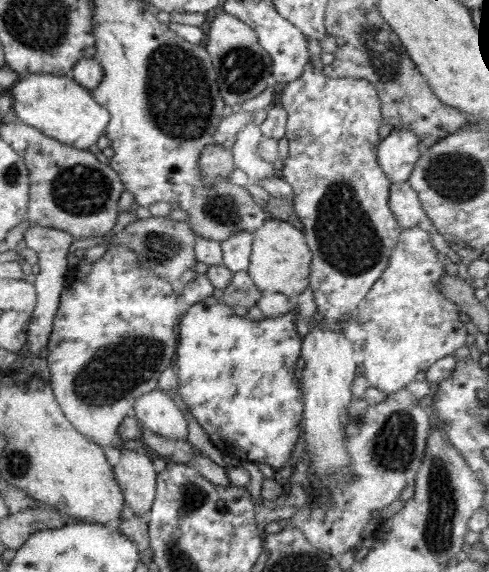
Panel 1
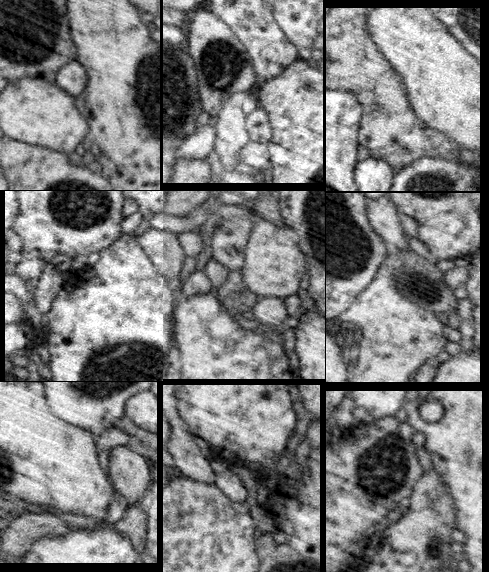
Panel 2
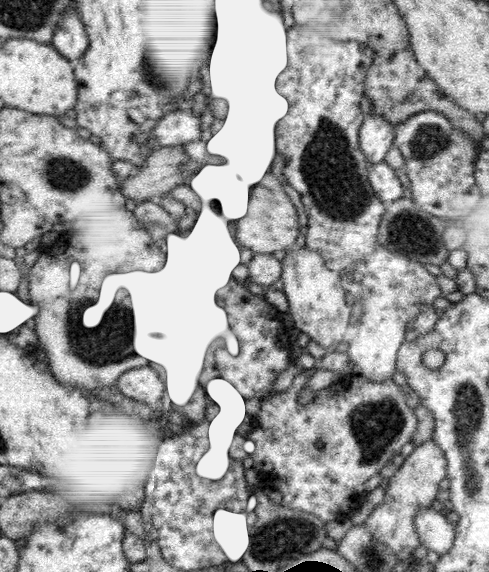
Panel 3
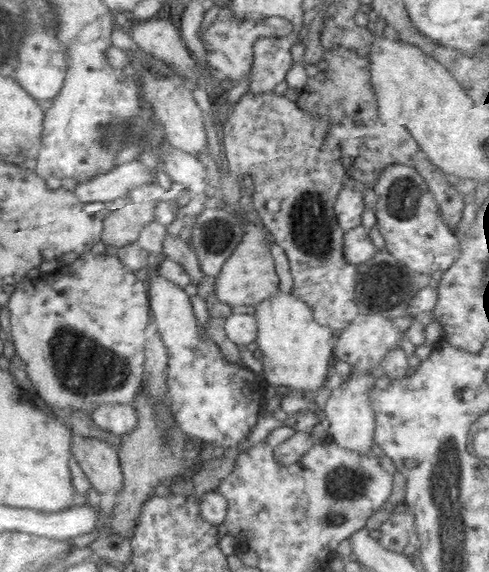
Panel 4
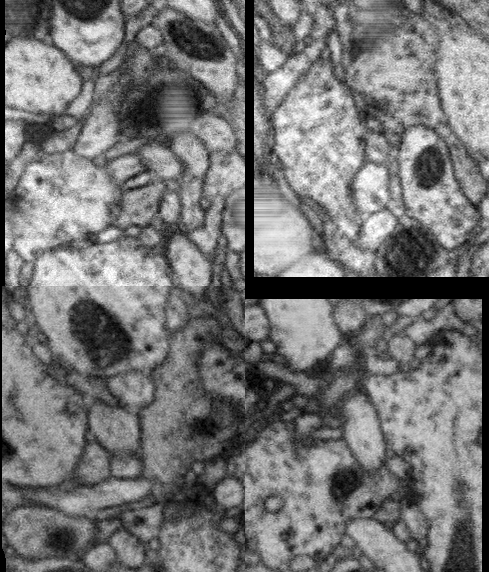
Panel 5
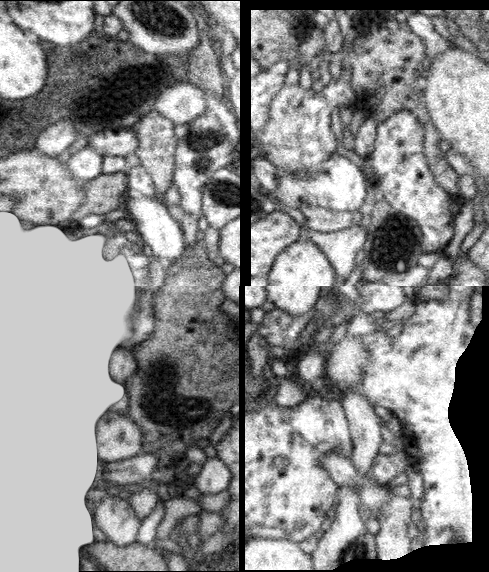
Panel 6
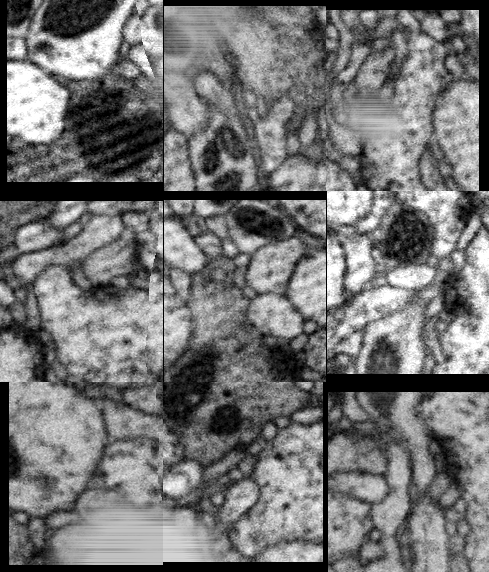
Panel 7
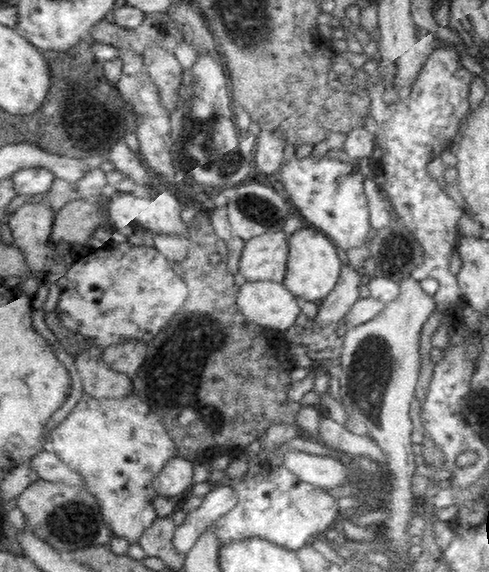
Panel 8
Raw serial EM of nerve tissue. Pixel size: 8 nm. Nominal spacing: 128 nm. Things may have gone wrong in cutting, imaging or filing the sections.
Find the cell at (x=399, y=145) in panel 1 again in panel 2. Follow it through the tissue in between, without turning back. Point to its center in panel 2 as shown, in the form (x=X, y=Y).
(x=373, y=177)

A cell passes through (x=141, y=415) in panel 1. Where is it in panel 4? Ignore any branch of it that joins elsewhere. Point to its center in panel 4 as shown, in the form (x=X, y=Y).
(x=119, y=419)

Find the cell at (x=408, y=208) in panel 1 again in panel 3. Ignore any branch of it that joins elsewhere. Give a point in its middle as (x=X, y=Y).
(x=385, y=184)

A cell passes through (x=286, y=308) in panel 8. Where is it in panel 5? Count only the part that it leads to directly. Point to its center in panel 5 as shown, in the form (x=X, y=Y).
(x=251, y=321)

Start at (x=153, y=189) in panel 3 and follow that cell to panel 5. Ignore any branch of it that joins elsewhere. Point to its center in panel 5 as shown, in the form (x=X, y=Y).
(x=139, y=206)

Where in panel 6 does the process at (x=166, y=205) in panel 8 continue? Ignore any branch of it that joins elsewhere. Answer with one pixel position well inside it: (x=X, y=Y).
(x=157, y=230)

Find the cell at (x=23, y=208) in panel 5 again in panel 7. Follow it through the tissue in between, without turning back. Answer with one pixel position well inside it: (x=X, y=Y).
(x=30, y=237)

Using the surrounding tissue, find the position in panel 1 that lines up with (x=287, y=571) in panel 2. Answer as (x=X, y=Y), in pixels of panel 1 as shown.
(x=287, y=559)

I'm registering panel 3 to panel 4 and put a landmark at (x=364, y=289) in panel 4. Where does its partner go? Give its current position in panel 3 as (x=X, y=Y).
(x=381, y=232)

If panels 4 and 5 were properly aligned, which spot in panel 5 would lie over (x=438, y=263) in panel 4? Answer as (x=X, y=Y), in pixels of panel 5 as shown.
(x=469, y=234)

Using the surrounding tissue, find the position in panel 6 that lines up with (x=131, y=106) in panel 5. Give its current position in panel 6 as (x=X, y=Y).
(x=105, y=91)

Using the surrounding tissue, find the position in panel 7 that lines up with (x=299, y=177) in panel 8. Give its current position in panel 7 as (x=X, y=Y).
(x=297, y=182)

